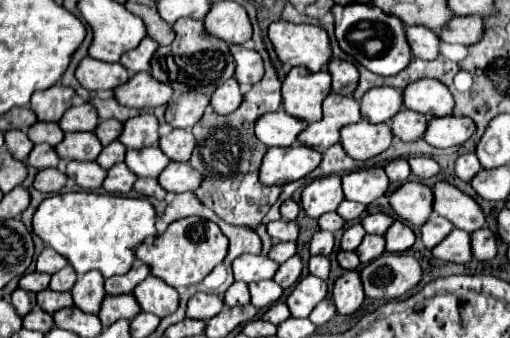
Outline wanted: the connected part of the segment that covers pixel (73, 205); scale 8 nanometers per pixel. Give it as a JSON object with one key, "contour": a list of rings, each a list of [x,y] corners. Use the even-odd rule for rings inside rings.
{"contour":[[[67,192],[67,194],[53,194],[41,202],[41,206],[33,216],[33,232],[45,242],[45,246],[65,256],[77,274],[99,270],[105,278],[111,278],[115,274],[127,274],[135,260],[135,248],[147,238],[157,236],[155,218],[157,218],[155,208],[147,198],[125,198],[95,192]]]}

